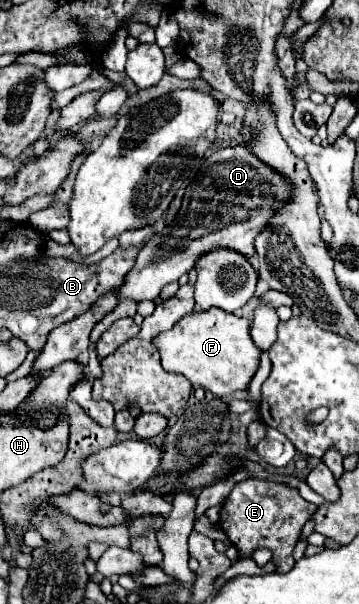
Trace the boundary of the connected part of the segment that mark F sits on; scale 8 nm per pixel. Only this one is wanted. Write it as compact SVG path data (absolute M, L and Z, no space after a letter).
M220 308L186 314L168 332L160 332L154 338L154 346L162 356L164 370L186 376L194 388L210 390L218 398L248 388L260 362L260 350L250 338L248 320Z

